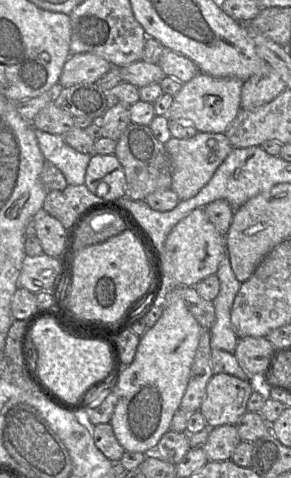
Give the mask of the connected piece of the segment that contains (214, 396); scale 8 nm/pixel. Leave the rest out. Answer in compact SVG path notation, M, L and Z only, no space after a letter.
M225 373L213 375L207 384L205 395L199 408L199 412L206 420L207 427L235 425L247 412L247 402L253 391L249 381L241 380Z

